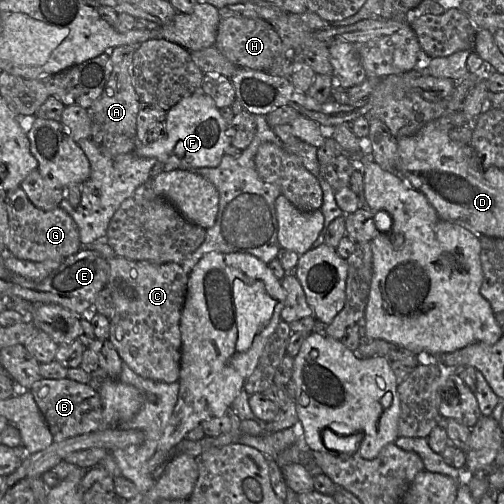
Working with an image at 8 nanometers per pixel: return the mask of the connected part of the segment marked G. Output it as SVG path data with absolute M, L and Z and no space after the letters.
M20 187L7 193L8 246L7 253L20 260L43 262L64 260L77 253L81 247L78 227L72 217L61 207L50 211L37 208Z

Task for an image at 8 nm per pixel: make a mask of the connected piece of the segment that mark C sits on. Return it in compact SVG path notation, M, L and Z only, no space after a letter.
M114 256L107 260L107 287L114 302L109 338L121 359L139 376L164 382L179 381L182 340L180 319L188 276L177 263L155 264Z

